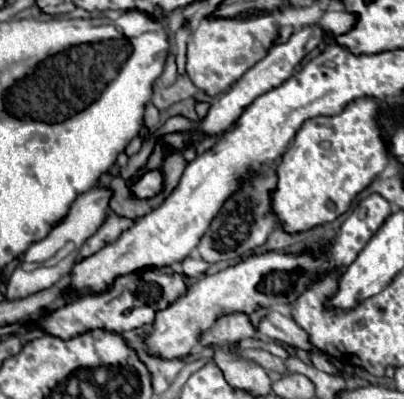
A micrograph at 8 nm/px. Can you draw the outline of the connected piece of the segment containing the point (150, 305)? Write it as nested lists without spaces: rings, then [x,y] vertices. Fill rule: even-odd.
[[[147,267],[147,269],[139,269],[135,273],[117,277],[113,289],[103,291],[99,295],[81,293],[77,299],[69,301],[67,305],[57,307],[51,315],[43,315],[37,321],[33,321],[33,327],[43,329],[61,339],[73,339],[73,337],[79,337],[93,329],[107,329],[107,331],[123,333],[123,331],[143,327],[143,325],[151,325],[157,311],[169,307],[173,301],[177,301],[181,295],[185,295],[185,291],[187,291],[187,285],[185,285],[183,277],[179,273],[175,273],[171,267]]]

